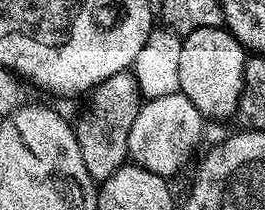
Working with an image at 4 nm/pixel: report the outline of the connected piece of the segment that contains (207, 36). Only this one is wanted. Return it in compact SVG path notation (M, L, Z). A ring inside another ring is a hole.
M226 28L198 29L185 35L181 39L178 58L179 93L187 96L207 119L230 118L241 96L247 57L247 51Z

